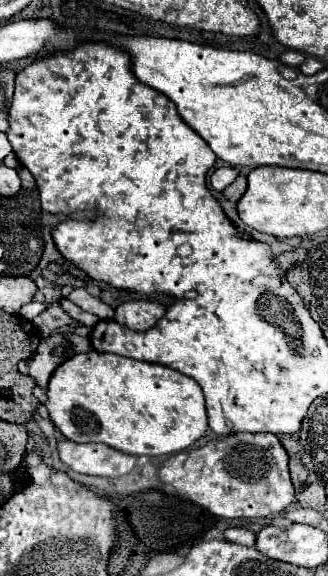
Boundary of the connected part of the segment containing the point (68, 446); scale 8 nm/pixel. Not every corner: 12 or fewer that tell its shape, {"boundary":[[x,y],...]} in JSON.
{"boundary":[[58,440],[60,460],[74,472],[118,478],[136,456],[104,444]]}

